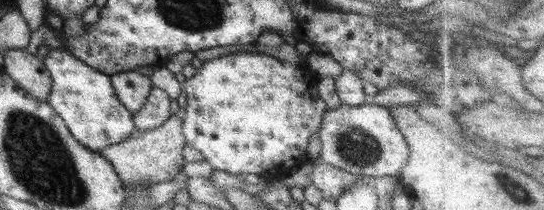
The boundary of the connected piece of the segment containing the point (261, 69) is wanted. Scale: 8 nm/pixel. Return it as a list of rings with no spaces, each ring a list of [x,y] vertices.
[[[233,52],[204,62],[203,67],[198,69],[193,77],[187,78],[186,81],[182,83],[185,97],[187,97],[187,107],[185,107],[182,121],[182,133],[186,143],[191,145],[194,149],[197,149],[203,155],[204,160],[210,163],[214,170],[226,171],[231,175],[237,176],[243,175],[243,173],[249,173],[251,175],[266,177],[266,175],[270,173],[287,171],[287,169],[299,167],[305,162],[305,155],[308,153],[310,140],[321,127],[323,114],[327,111],[325,101],[320,97],[320,93],[318,93],[316,87],[313,86],[314,77],[318,79],[319,77],[307,68],[305,59],[303,57],[302,59],[303,61],[299,64],[295,64],[263,53]]]

